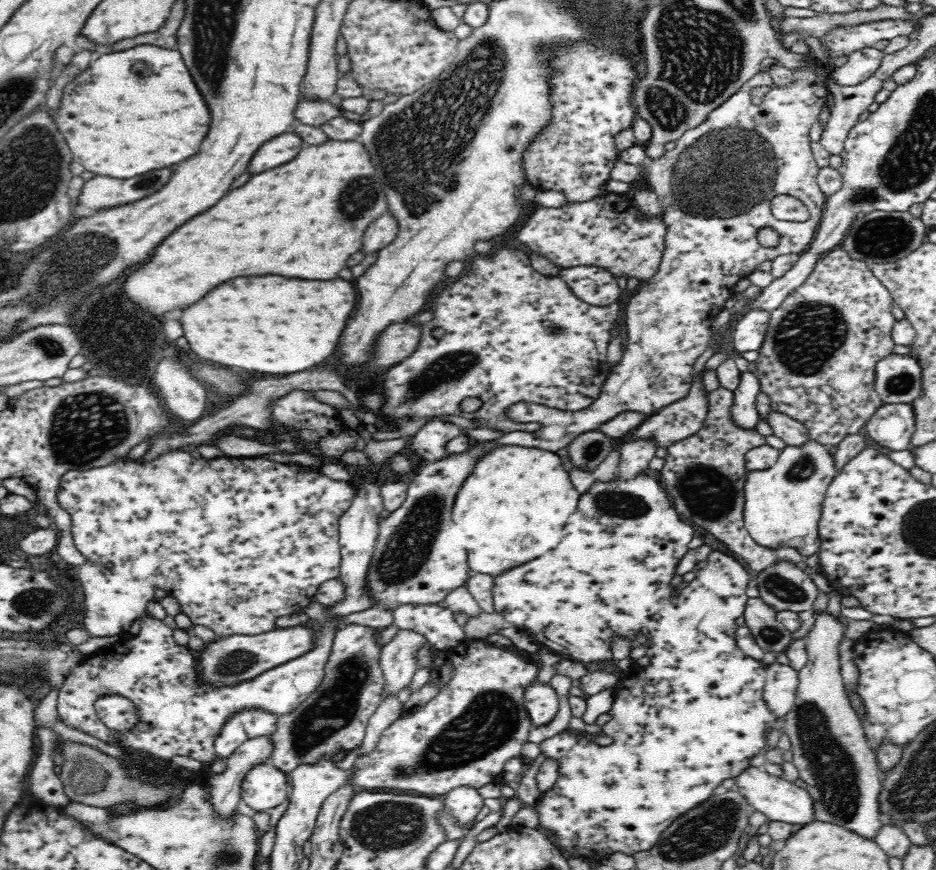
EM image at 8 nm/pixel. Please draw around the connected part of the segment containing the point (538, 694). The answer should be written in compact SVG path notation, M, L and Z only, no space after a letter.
M535 683L524 690L525 707L533 726L544 726L558 714L558 695L549 684Z

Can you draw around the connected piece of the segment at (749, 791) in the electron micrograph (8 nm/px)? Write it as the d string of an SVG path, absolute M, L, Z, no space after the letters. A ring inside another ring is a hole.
M750 765L735 778L736 788L746 797L754 810L764 813L770 821L787 822L795 827L814 820L811 796L806 789L794 785L783 777L769 774L763 767Z

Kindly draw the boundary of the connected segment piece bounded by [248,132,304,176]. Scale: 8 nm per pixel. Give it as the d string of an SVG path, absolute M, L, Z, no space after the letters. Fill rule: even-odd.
M287 132L267 140L254 154L254 158L248 166L248 174L254 176L254 174L260 174L264 170L280 166L286 160L292 160L292 156L295 156L303 146L300 138Z

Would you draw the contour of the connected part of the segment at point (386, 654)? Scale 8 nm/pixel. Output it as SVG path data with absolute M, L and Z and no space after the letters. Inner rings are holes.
M400 630L398 636L380 650L380 666L384 677L384 686L379 696L381 702L396 696L410 684L416 671L416 651L425 642L425 638L417 632Z

